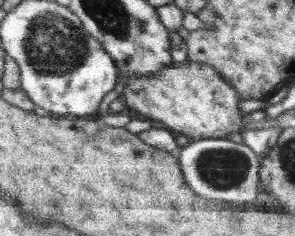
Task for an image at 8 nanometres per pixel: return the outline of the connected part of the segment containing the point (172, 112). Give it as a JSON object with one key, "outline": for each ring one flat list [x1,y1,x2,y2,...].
{"outline":[[186,61,164,67,158,75,131,79,119,86,121,100,148,117,160,121,168,130,190,137,193,141,204,138,227,138,232,132,242,133,244,114,239,110,240,93,220,77,214,68,204,63]]}

